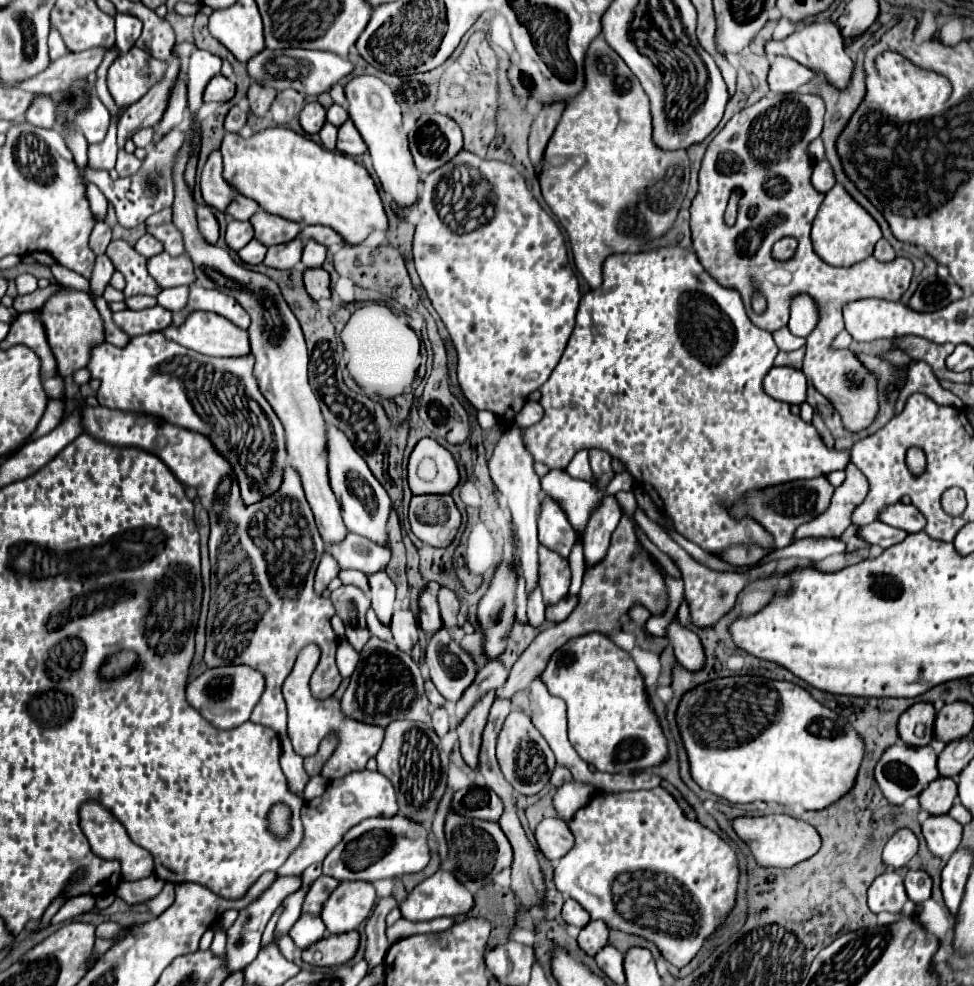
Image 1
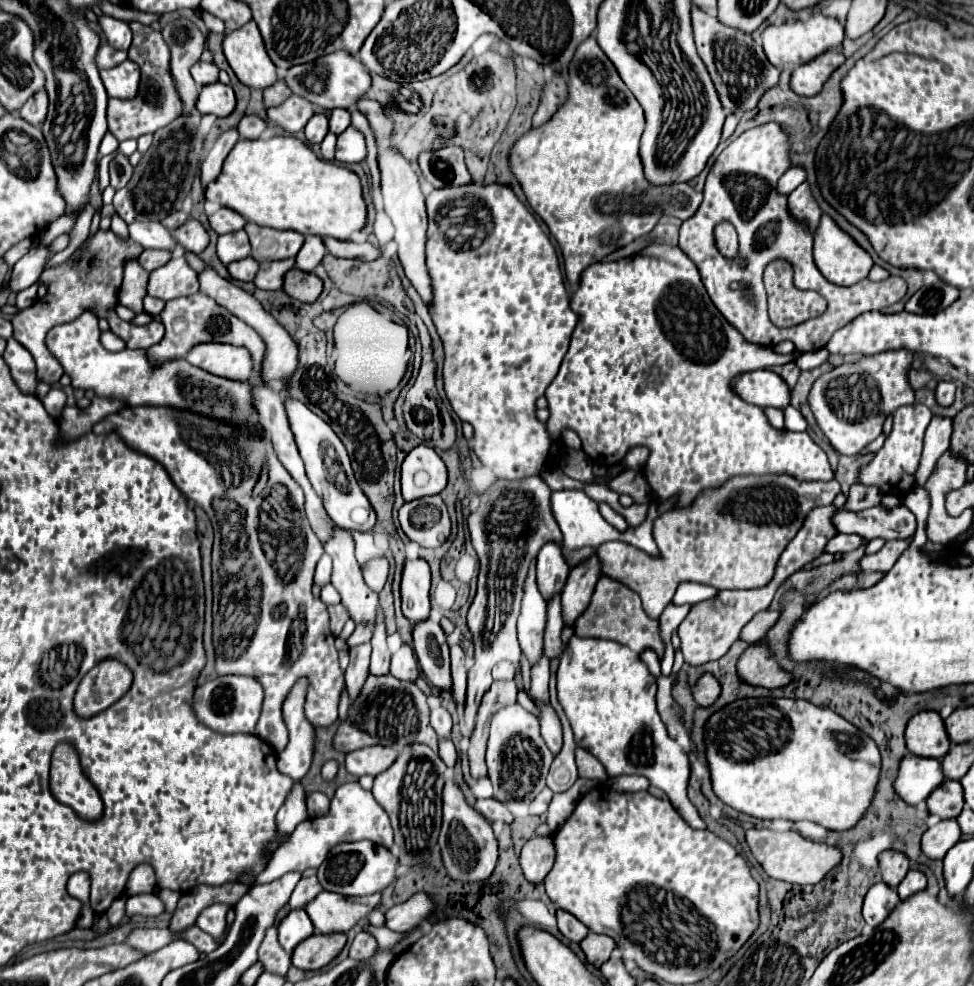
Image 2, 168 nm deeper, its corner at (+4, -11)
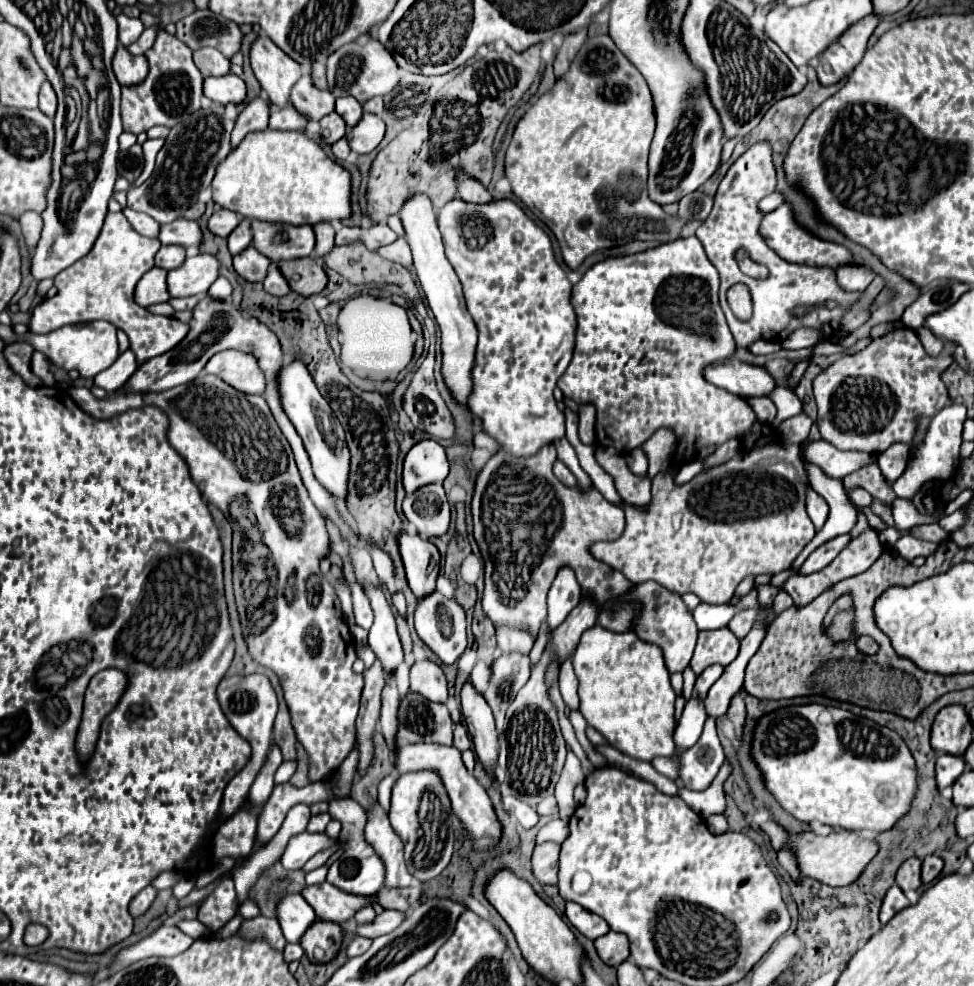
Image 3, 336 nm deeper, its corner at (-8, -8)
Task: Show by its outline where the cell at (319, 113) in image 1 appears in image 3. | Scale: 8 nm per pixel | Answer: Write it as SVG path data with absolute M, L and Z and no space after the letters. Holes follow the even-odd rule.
M330 113L320 119L320 135L326 143L336 143L346 133L346 123L338 113Z

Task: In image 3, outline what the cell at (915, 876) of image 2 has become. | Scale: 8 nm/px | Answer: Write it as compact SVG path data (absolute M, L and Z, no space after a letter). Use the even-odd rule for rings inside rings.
M928 855L922 861L922 881L924 883L932 883L940 875L942 867L944 867L944 861L938 855Z

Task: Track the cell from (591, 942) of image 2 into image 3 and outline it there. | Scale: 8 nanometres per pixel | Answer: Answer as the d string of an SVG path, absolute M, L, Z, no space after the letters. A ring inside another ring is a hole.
M610 931L610 933L602 935L602 937L598 937L594 941L594 947L598 951L598 957L610 967L618 967L630 955L628 937L624 933L616 933L616 931Z

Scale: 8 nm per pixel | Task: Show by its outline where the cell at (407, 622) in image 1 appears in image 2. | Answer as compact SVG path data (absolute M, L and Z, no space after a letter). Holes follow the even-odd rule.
M402 644L400 650L392 656L390 674L400 680L416 680L418 678L418 674L420 674L418 662L416 662L414 650L408 644Z

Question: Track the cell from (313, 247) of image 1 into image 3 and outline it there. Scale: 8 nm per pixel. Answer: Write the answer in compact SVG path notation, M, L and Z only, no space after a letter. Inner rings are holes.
M322 221L318 225L314 225L314 233L316 233L316 249L314 249L314 257L320 259L324 257L332 247L334 247L334 227L328 221Z

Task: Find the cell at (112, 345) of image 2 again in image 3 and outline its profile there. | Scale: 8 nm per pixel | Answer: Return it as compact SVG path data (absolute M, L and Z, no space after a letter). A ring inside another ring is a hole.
M128 349L126 353L122 353L108 369L104 369L102 373L98 373L94 377L94 383L102 389L106 389L108 393L120 389L128 379L130 379L130 373L134 373L136 369L136 357L134 353Z

